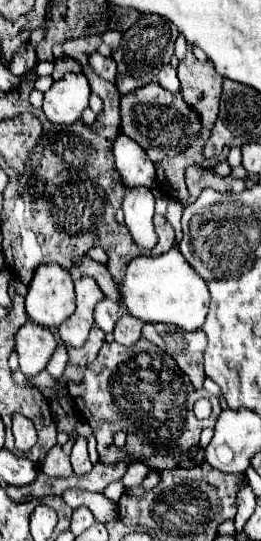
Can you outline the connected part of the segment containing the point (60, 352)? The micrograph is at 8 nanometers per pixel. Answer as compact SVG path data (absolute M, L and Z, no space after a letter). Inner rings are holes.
M57 345L57 349L55 349L55 353L51 355L51 361L47 363L47 371L49 371L49 375L53 377L53 379L59 379L61 375L63 375L63 371L65 371L65 367L67 367L67 347L65 345Z

